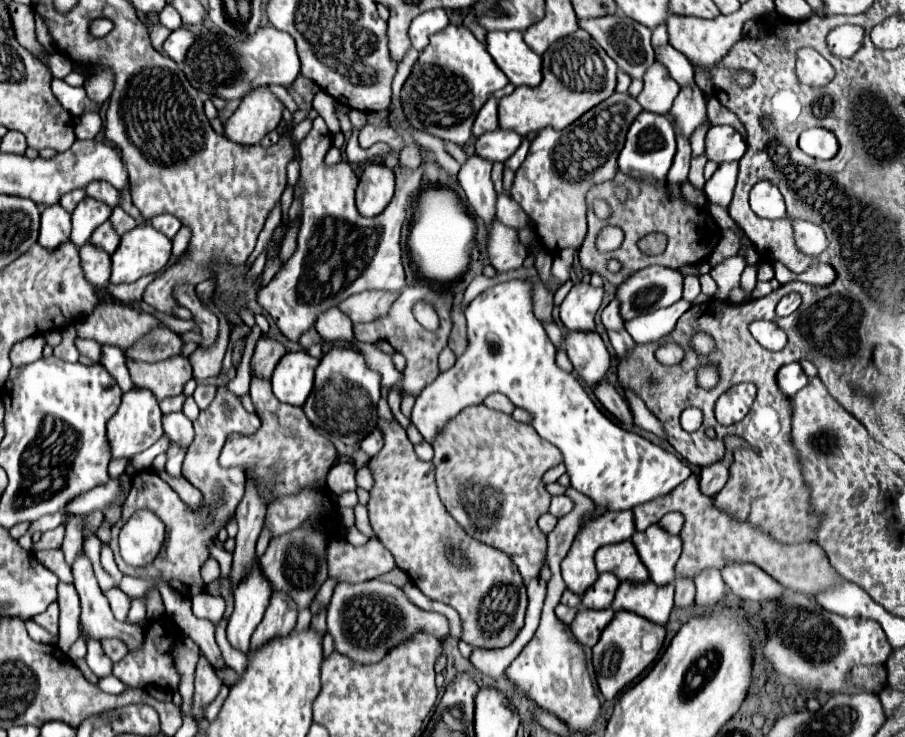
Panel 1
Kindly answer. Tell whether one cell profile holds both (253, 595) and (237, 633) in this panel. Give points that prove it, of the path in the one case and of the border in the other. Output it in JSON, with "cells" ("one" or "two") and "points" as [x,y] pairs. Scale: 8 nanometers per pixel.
{"cells":"one","points":[[236,632]]}

